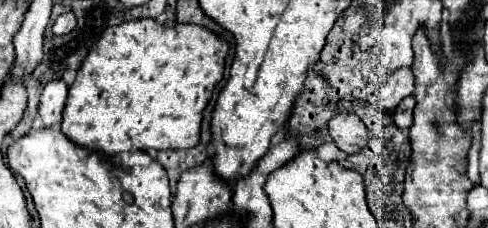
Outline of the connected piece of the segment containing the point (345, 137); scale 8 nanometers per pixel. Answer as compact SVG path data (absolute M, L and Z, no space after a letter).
M341 112L329 120L329 136L347 154L363 150L369 142L369 130L365 124L355 114L347 112Z

